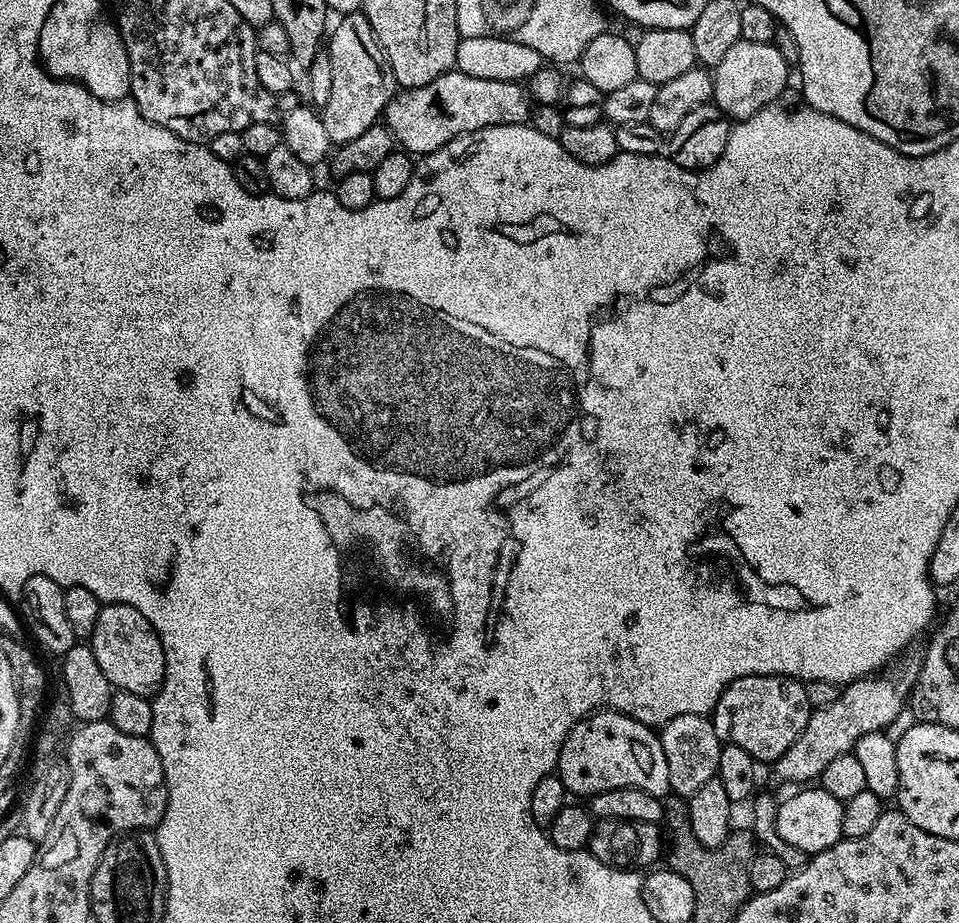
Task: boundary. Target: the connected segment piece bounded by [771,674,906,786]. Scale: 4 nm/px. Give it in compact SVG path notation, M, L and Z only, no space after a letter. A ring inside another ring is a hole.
M873 674L845 684L838 694L838 702L812 709L806 730L802 730L794 746L790 746L790 750L786 750L786 754L782 754L771 765L773 774L784 784L796 784L792 786L819 781L822 770L826 770L829 762L838 758L838 754L853 751L862 734L891 729L890 726L899 718L900 711L903 708L905 711L906 692L884 675Z

